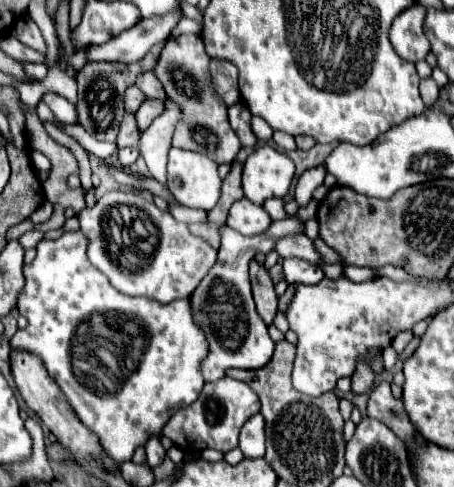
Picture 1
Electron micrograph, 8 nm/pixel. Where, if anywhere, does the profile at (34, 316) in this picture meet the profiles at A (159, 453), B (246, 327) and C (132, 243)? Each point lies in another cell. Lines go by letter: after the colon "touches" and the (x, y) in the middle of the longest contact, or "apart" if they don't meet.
A: touches (149, 438)
B: touches (204, 336)
C: touches (113, 285)

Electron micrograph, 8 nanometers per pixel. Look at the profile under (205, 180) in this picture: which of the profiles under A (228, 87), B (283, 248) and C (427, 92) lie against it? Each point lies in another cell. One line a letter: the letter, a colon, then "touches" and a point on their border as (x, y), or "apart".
A: apart
B: apart
C: apart

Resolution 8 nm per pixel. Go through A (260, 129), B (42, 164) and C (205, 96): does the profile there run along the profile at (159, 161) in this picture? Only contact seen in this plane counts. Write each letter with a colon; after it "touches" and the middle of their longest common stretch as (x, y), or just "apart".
A: apart
B: apart
C: touches (179, 120)

